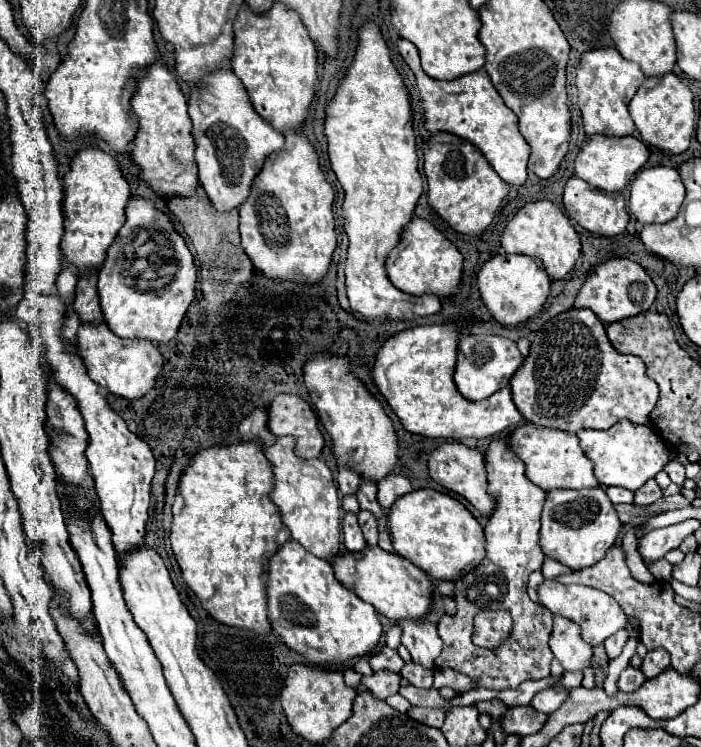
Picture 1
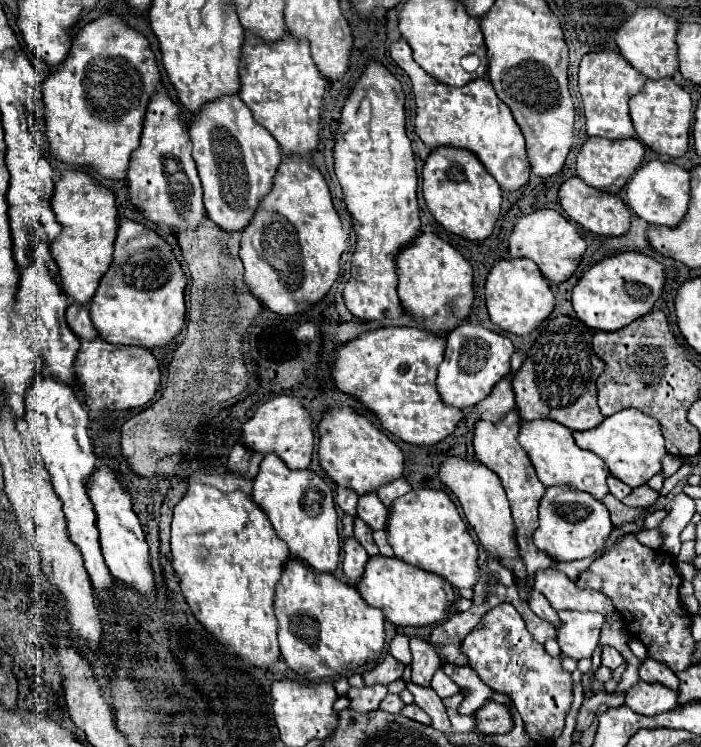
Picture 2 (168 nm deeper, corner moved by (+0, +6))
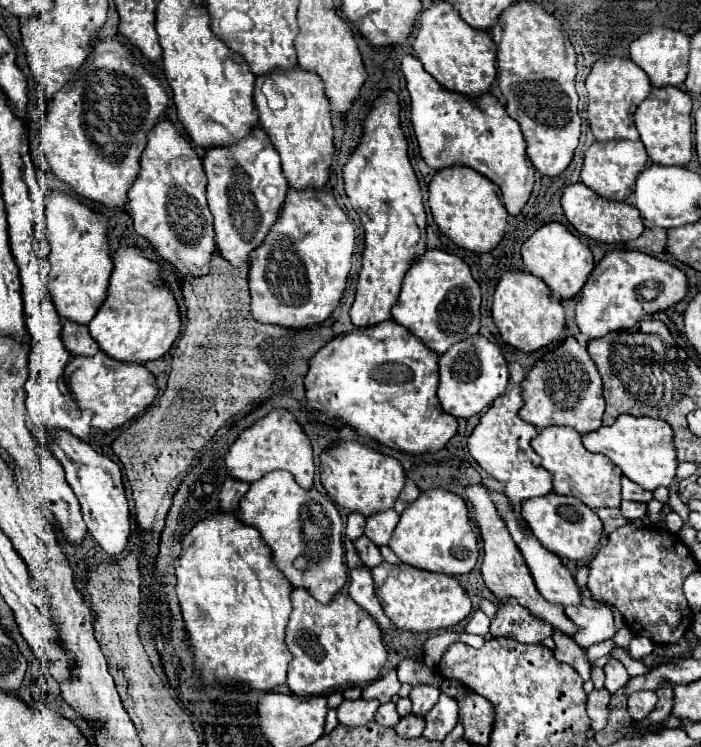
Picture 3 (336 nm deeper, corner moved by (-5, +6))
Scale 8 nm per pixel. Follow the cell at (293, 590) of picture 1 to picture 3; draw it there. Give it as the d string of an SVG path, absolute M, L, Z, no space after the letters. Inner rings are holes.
M302 588L292 590L292 614L286 628L286 644L294 654L294 660L288 666L288 688L294 696L328 696L334 690L346 688L350 684L372 682L380 676L386 664L386 648L382 642L382 632L378 632L378 624L350 600L348 594L338 594L330 604L318 604L308 592Z

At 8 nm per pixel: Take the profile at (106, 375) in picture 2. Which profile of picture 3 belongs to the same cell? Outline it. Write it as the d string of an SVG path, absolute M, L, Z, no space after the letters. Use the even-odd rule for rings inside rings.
M98 352L90 358L72 358L66 364L64 372L66 386L78 408L92 410L94 418L90 422L92 428L98 430L114 430L132 420L136 414L144 412L156 398L158 386L150 370L142 364L122 364L118 360L108 358L104 352Z

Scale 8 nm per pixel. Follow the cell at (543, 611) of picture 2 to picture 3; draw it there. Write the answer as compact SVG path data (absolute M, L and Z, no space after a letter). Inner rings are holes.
M554 632L554 642L556 642L556 650L554 650L554 658L572 666L582 680L590 680L590 662L586 658L586 650L576 646L576 642L568 636L564 636L562 632Z

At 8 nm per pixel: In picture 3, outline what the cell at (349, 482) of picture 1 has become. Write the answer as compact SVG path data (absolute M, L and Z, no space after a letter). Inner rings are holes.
M348 514L348 520L346 520L346 538L352 540L352 542L358 540L364 534L364 524L366 524L364 516Z

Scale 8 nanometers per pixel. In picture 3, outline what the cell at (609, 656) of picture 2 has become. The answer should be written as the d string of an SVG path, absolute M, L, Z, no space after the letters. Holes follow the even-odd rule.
M610 660L610 662L604 666L604 672L606 672L604 688L610 692L610 696L614 696L614 694L630 680L624 664L618 662L618 660Z

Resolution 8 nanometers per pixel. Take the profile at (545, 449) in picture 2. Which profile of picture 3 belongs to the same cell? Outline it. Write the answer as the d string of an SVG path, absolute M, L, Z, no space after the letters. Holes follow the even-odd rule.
M548 426L538 432L532 440L534 452L540 456L540 466L552 474L552 490L562 496L574 496L588 508L596 510L602 506L620 506L620 478L622 470L602 454L592 454L582 446L582 436L568 426Z

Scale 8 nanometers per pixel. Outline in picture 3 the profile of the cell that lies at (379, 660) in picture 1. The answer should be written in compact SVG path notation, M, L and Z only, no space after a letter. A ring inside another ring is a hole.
M388 672L384 674L382 678L370 682L370 684L364 684L362 686L362 698L364 700L378 700L380 704L386 704L392 700L394 694L398 694L400 690L400 680L396 678L396 672Z

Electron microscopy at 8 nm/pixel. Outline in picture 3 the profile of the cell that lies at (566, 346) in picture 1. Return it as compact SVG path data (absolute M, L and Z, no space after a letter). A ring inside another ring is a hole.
M568 338L556 350L542 356L540 362L536 362L522 384L522 392L524 406L520 410L520 418L538 430L560 424L570 426L580 434L588 434L602 426L602 414L606 407L602 394L603 382L586 348L580 346L574 338Z

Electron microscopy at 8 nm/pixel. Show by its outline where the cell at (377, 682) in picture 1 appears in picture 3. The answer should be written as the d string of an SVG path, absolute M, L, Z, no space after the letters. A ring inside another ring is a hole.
M344 700L340 706L338 706L338 724L342 726L348 726L348 728L354 728L354 726L364 726L368 722L374 720L374 712L378 708L378 702L376 700Z

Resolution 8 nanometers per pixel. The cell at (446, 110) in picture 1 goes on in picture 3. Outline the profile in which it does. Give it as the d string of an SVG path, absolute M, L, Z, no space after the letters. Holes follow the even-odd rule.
M404 56L402 72L410 94L410 120L424 162L436 172L450 166L468 166L480 172L500 186L508 214L518 216L534 186L534 168L526 156L526 142L518 122L512 120L506 108L490 94L472 100L438 86L414 56Z

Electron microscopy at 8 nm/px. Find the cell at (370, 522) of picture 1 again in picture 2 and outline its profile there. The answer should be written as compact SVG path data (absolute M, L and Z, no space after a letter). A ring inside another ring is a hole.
M355 518L355 538L365 546L369 556L379 554L379 548L377 548L377 544L373 540L373 530L361 518Z

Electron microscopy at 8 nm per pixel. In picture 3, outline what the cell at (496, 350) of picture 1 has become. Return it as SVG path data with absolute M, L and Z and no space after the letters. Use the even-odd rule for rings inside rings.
M472 336L470 340L454 344L438 360L440 366L440 386L438 400L444 412L454 418L470 418L480 414L494 398L498 398L508 384L508 362L504 360L500 348L488 342L484 336Z

